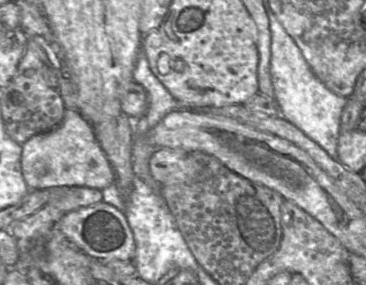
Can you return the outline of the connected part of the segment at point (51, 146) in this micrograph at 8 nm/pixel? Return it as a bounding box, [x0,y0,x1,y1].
[21,109,116,190]

